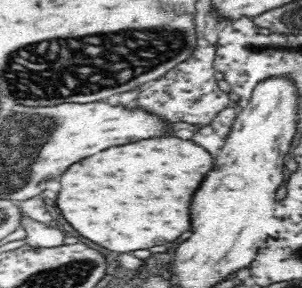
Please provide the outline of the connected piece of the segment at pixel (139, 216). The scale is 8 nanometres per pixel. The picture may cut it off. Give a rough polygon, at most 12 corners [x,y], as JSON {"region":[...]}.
{"region":[[173,136],[69,166],[57,202],[127,254],[191,228],[211,154]]}

